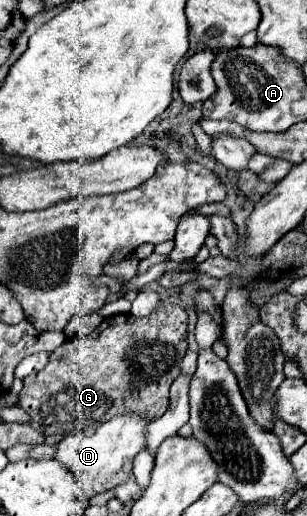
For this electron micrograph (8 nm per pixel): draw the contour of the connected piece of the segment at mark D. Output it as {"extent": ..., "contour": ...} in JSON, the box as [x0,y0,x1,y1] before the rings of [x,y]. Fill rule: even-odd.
{"extent":[55,413,151,499],"contour":[[[127,413],[127,415],[117,415],[109,421],[105,421],[93,435],[81,435],[73,433],[65,437],[57,445],[55,459],[67,465],[79,485],[81,491],[85,493],[87,499],[91,499],[97,493],[103,493],[107,489],[115,489],[117,485],[129,481],[133,477],[131,473],[131,463],[139,451],[145,449],[145,429],[151,425],[151,417],[137,417],[137,413]]]}

